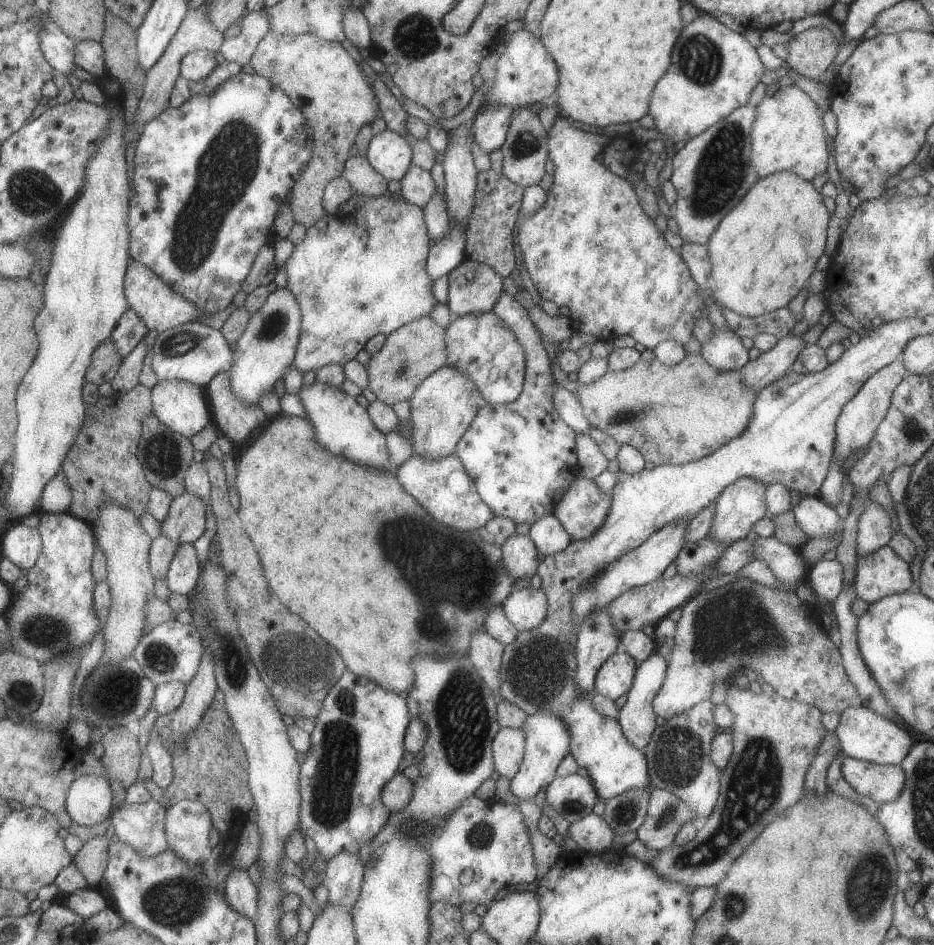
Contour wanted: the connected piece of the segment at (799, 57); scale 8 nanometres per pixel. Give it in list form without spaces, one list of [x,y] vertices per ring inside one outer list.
[[[823,26],[797,33],[785,44],[788,46],[786,67],[803,81],[819,79],[833,62],[839,47],[833,34]]]

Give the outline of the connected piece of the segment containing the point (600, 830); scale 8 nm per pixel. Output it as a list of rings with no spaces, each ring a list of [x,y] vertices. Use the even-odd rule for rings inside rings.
[[[592,812],[576,823],[571,823],[568,834],[579,850],[589,854],[612,850],[611,844],[615,836],[604,818]]]

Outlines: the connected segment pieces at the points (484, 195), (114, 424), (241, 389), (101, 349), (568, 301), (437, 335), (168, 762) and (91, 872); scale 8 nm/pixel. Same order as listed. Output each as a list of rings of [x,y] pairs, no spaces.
[[[489,168],[478,171],[476,174],[476,187],[474,192],[474,205],[466,226],[466,239],[464,247],[467,258],[481,261],[489,265],[503,280],[515,270],[515,256],[513,255],[513,224],[522,199],[522,189],[519,185],[507,180],[501,173]]]
[[[137,382],[127,392],[101,397],[84,407],[81,428],[61,466],[71,489],[68,512],[89,525],[97,516],[98,506],[111,501],[128,508],[139,518],[146,510],[148,492],[152,487],[136,455],[142,420],[152,412],[150,388]]]
[[[277,287],[274,292],[270,292],[262,306],[253,312],[248,320],[244,331],[236,340],[236,350],[232,352],[232,365],[228,372],[230,387],[235,397],[244,403],[257,405],[259,396],[267,390],[274,388],[274,384],[281,380],[285,373],[285,367],[291,364],[296,346],[299,340],[301,313],[295,297],[287,287]]]
[[[111,339],[102,340],[91,354],[91,362],[85,371],[85,381],[99,386],[110,383],[121,364]]]
[[[557,116],[552,127],[547,131],[548,140],[548,159],[554,165],[552,173],[552,187],[546,192],[546,201],[541,210],[534,212],[532,215],[526,216],[519,221],[519,233],[517,234],[517,242],[522,252],[522,260],[525,263],[531,282],[535,286],[535,290],[540,294],[541,298],[551,300],[558,307],[565,306],[570,312],[570,327],[576,335],[591,335],[599,341],[611,341],[617,336],[631,336],[633,340],[639,342],[653,350],[661,341],[675,341],[681,346],[685,346],[689,342],[692,335],[692,328],[695,321],[702,317],[707,318],[707,308],[703,303],[703,298],[697,285],[688,272],[687,265],[675,252],[673,248],[665,241],[663,235],[654,225],[654,219],[649,218],[644,212],[634,191],[634,187],[625,181],[623,177],[613,174],[607,167],[597,160],[597,154],[611,142],[610,137],[595,133],[592,129],[575,129],[564,118]]]
[[[429,315],[416,318],[390,332],[385,336],[383,346],[375,354],[370,355],[364,366],[368,376],[367,387],[385,404],[408,401],[424,378],[445,365],[444,334],[444,328],[436,324]]]
[[[150,730],[146,742],[147,752],[152,765],[151,782],[165,790],[172,781],[172,758],[168,750],[161,744],[160,738],[153,731]]]
[[[108,835],[95,836],[81,845],[72,856],[72,862],[83,875],[89,887],[97,887],[108,863]]]

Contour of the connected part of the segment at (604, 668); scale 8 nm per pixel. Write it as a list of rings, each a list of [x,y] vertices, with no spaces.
[[[617,650],[599,667],[594,678],[593,692],[613,700],[626,694],[632,685],[636,665],[624,650]]]

